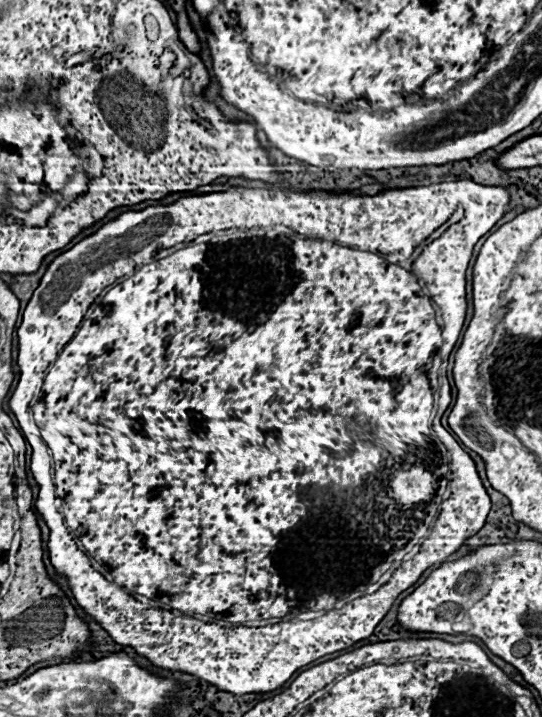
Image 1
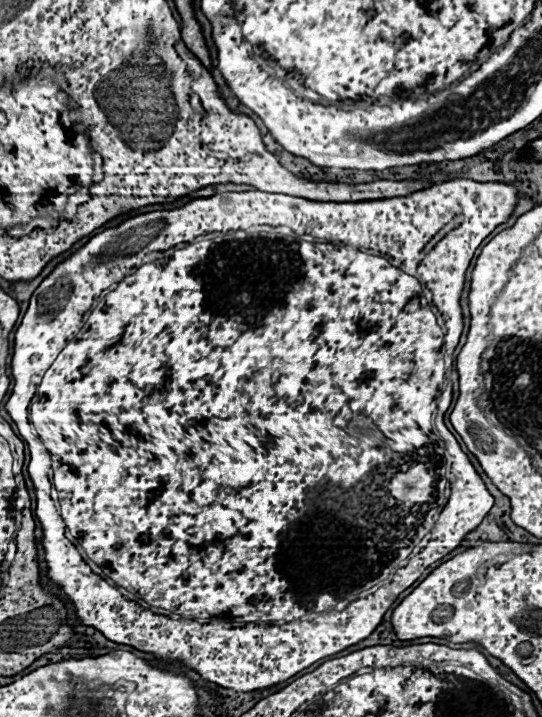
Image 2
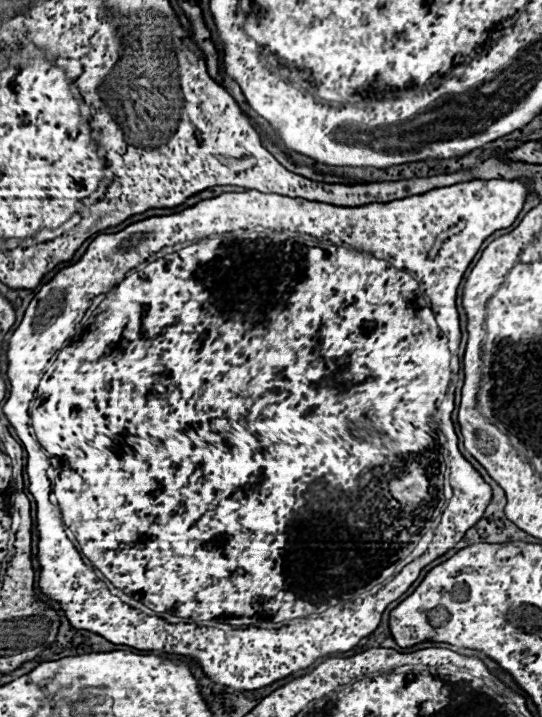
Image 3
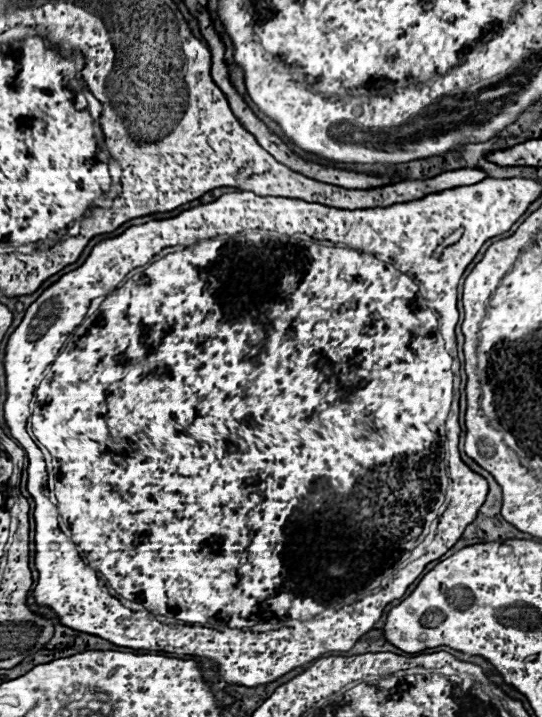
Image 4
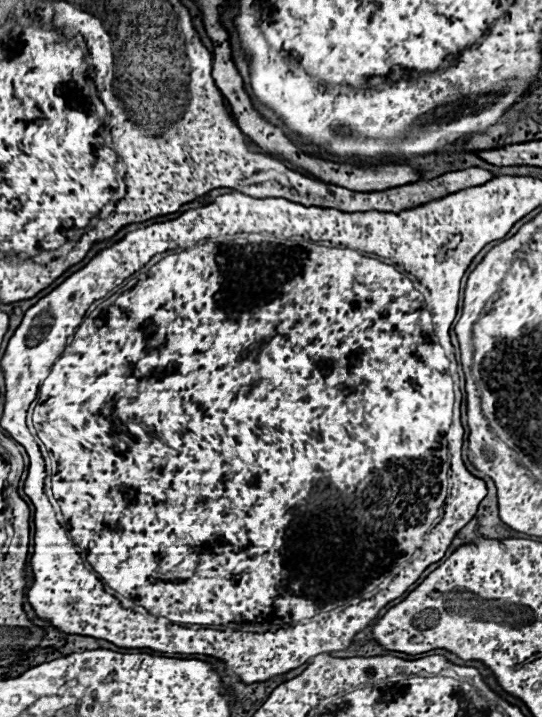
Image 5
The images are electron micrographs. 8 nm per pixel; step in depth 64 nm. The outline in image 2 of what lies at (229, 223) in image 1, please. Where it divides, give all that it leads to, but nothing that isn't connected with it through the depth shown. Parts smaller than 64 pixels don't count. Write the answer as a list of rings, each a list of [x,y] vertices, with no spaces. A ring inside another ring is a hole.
[[[458,178],[458,180],[448,180],[448,182],[442,182],[442,184],[434,184],[434,186],[430,186],[430,188],[424,188],[424,190],[418,190],[418,192],[412,192],[412,194],[408,194],[408,196],[396,196],[396,198],[382,198],[382,200],[368,200],[368,202],[320,202],[320,200],[306,200],[306,198],[298,198],[298,196],[288,196],[288,194],[272,194],[272,192],[262,192],[262,190],[250,190],[250,192],[224,192],[224,194],[214,194],[214,196],[210,196],[210,198],[196,198],[196,200],[190,200],[190,202],[186,202],[186,204],[184,204],[184,206],[182,206],[182,208],[174,208],[174,210],[156,210],[156,212],[146,212],[146,214],[138,214],[138,216],[130,216],[130,218],[126,218],[126,220],[124,220],[124,222],[122,222],[122,224],[118,224],[118,226],[114,226],[114,228],[106,228],[106,230],[104,230],[104,232],[100,232],[100,234],[96,234],[96,236],[92,236],[92,238],[90,238],[90,240],[88,240],[88,242],[86,242],[86,244],[84,244],[84,246],[82,246],[82,248],[78,248],[78,250],[76,250],[76,252],[74,252],[74,254],[70,254],[70,256],[68,256],[68,258],[66,258],[66,260],[62,260],[62,262],[60,262],[60,264],[58,264],[58,266],[56,266],[56,268],[54,268],[54,270],[52,270],[52,272],[50,272],[50,274],[48,274],[48,276],[46,276],[46,278],[44,278],[44,282],[42,282],[42,284],[40,284],[40,286],[38,286],[38,288],[36,288],[36,292],[34,292],[34,294],[32,294],[32,298],[30,298],[30,306],[28,306],[28,310],[26,310],[26,314],[24,314],[24,318],[22,318],[22,324],[20,324],[20,326],[18,326],[18,330],[16,330],[16,334],[14,334],[14,356],[12,356],[12,378],[14,378],[14,388],[12,388],[12,396],[10,396],[10,400],[8,400],[8,402],[6,402],[6,410],[8,410],[8,414],[10,414],[10,418],[12,418],[12,420],[14,420],[14,422],[16,422],[16,426],[18,426],[18,432],[20,432],[20,438],[22,438],[22,440],[24,440],[24,442],[26,442],[26,444],[28,444],[28,448],[30,448],[30,464],[28,464],[28,474],[30,474],[30,478],[32,478],[32,482],[34,482],[34,490],[36,490],[36,517],[37,517],[37,518],[38,518],[38,520],[40,520],[40,524],[42,524],[42,528],[44,528],[44,540],[42,540],[42,546],[44,546],[44,552],[46,552],[46,562],[48,562],[48,578],[50,578],[50,582],[52,582],[52,584],[56,584],[56,586],[60,586],[60,588],[62,588],[62,590],[64,590],[64,594],[66,594],[66,596],[68,596],[68,598],[70,598],[70,600],[72,600],[72,604],[74,604],[74,606],[76,606],[76,616],[78,616],[78,622],[80,622],[80,624],[84,624],[84,626],[94,626],[94,628],[96,628],[96,630],[100,630],[100,632],[102,632],[102,634],[104,634],[104,636],[106,636],[106,638],[108,638],[108,640],[112,640],[112,642],[116,642],[116,644],[126,644],[126,646],[132,646],[132,648],[136,648],[136,650],[140,650],[140,652],[148,652],[148,654],[154,654],[154,658],[156,658],[156,660],[160,660],[160,662],[164,662],[164,664],[176,664],[176,662],[178,662],[178,664],[182,664],[182,666],[186,666],[186,668],[192,668],[192,670],[196,670],[196,672],[198,672],[198,674],[200,674],[200,676],[202,676],[202,678],[206,678],[206,680],[210,680],[210,682],[214,682],[214,684],[218,684],[218,686],[222,686],[222,688],[230,688],[230,690],[234,690],[234,692],[252,692],[252,690],[264,690],[264,688],[270,688],[270,686],[276,686],[276,684],[280,684],[280,682],[284,682],[284,680],[288,680],[288,678],[292,678],[292,676],[294,676],[294,674],[298,674],[298,672],[300,672],[300,670],[302,670],[302,668],[308,668],[308,666],[310,666],[310,664],[314,664],[314,662],[316,662],[316,660],[320,660],[320,658],[324,658],[324,656],[330,656],[330,654],[336,654],[336,652],[342,652],[342,650],[346,650],[346,648],[348,648],[348,646],[352,646],[352,644],[358,644],[358,642],[360,642],[360,640],[364,640],[364,638],[368,638],[368,636],[370,636],[370,634],[372,634],[372,632],[374,632],[374,630],[376,630],[376,626],[378,626],[378,624],[380,624],[380,620],[382,620],[382,616],[384,616],[384,614],[386,614],[386,610],[388,610],[388,608],[390,608],[390,604],[392,604],[392,602],[394,602],[394,600],[396,600],[396,598],[398,598],[398,594],[402,594],[402,592],[404,592],[404,590],[406,590],[406,588],[410,588],[410,586],[412,586],[412,584],[414,584],[414,582],[416,582],[416,580],[418,580],[418,578],[420,578],[420,574],[422,574],[422,572],[424,572],[424,570],[426,570],[426,568],[428,568],[428,566],[430,566],[430,564],[434,564],[434,562],[438,562],[438,560],[440,560],[440,558],[444,558],[444,556],[446,556],[446,554],[450,554],[450,552],[452,552],[452,550],[456,550],[456,548],[458,548],[458,546],[460,546],[460,542],[462,542],[462,540],[464,540],[464,536],[466,536],[466,534],[470,534],[470,532],[472,532],[472,530],[476,530],[476,528],[478,528],[478,526],[480,526],[480,524],[482,524],[482,520],[484,520],[484,518],[486,518],[486,514],[488,514],[488,512],[490,512],[490,508],[492,508],[492,504],[494,504],[494,498],[492,498],[492,496],[490,496],[490,492],[488,492],[488,490],[486,490],[486,486],[484,486],[484,482],[482,482],[482,478],[480,478],[480,476],[478,476],[478,472],[476,472],[476,470],[474,470],[474,466],[472,466],[472,462],[470,462],[470,460],[468,460],[468,458],[466,458],[466,454],[464,454],[464,452],[462,452],[462,450],[460,450],[460,446],[459,446],[459,444],[458,444],[458,442],[457,442],[457,440],[454,440],[454,436],[452,436],[452,434],[450,434],[450,432],[448,432],[448,428],[447,428],[447,427],[446,427],[446,425],[445,425],[445,423],[444,423],[444,415],[445,415],[445,413],[446,413],[446,412],[447,412],[447,410],[448,410],[448,409],[449,409],[449,407],[450,407],[450,405],[451,405],[451,402],[452,402],[452,394],[453,394],[453,385],[452,385],[452,384],[451,384],[451,383],[452,383],[452,382],[446,382],[446,379],[444,379],[444,376],[445,376],[445,375],[446,375],[446,373],[447,373],[447,372],[448,372],[448,371],[450,371],[450,370],[452,370],[452,369],[453,369],[453,368],[454,368],[454,358],[453,358],[453,357],[452,357],[452,356],[450,356],[450,355],[449,355],[449,354],[453,354],[453,352],[454,352],[454,351],[455,351],[455,349],[456,349],[456,347],[457,347],[457,345],[458,345],[458,343],[459,343],[459,340],[460,340],[460,334],[462,334],[462,306],[460,306],[460,296],[462,296],[462,290],[464,290],[464,274],[466,274],[466,268],[468,268],[468,264],[470,264],[470,260],[472,260],[472,256],[474,256],[474,252],[476,252],[476,248],[478,248],[478,246],[480,246],[480,242],[482,242],[482,240],[484,240],[484,238],[486,238],[486,236],[488,236],[488,234],[490,234],[490,232],[492,232],[492,230],[494,230],[494,228],[496,228],[496,226],[498,226],[498,224],[504,224],[504,222],[506,222],[506,220],[508,220],[508,216],[510,216],[510,214],[512,214],[512,212],[514,212],[514,208],[516,208],[516,204],[518,204],[518,194],[516,194],[516,188],[514,188],[514,186],[508,186],[508,184],[502,184],[502,182],[474,182],[474,180],[466,180],[466,178]],[[458,212],[464,212],[464,216],[466,216],[466,220],[464,220],[464,222],[462,222],[462,224],[460,224],[460,226],[458,226],[458,228],[454,228],[454,230],[452,230],[452,232],[448,232],[448,234],[446,234],[446,236],[444,236],[444,238],[442,238],[442,240],[440,240],[440,242],[438,242],[438,244],[436,244],[436,246],[434,246],[434,250],[430,250],[430,252],[428,252],[428,254],[424,254],[424,258],[422,258],[422,260],[420,260],[420,262],[418,262],[418,256],[420,256],[420,250],[422,250],[422,248],[424,248],[424,246],[426,246],[426,242],[428,242],[428,240],[430,240],[430,238],[432,238],[432,236],[434,236],[434,234],[436,234],[436,232],[438,232],[438,230],[440,230],[440,228],[442,228],[442,226],[444,226],[444,224],[446,224],[446,222],[450,222],[450,220],[452,220],[452,218],[454,218],[454,216],[456,216],[456,214],[458,214]],[[258,224],[266,224],[266,226],[288,226],[288,228],[292,228],[292,230],[294,230],[294,232],[296,232],[296,234],[310,234],[310,236],[314,236],[314,238],[324,238],[324,240],[328,240],[328,242],[336,242],[336,240],[338,240],[338,242],[342,242],[342,244],[348,244],[348,246],[336,246],[336,244],[322,244],[322,242],[306,242],[306,240],[300,240],[300,238],[296,238],[296,236],[282,236],[282,238],[274,238],[274,240],[272,240],[272,238],[246,238],[246,240],[232,240],[232,242],[222,242],[222,244],[210,244],[210,242],[198,242],[198,244],[194,244],[194,246],[188,246],[188,248],[182,248],[182,250],[176,250],[176,252],[174,252],[174,254],[172,254],[172,256],[168,256],[168,258],[166,258],[166,260],[156,260],[156,262],[150,262],[150,264],[144,264],[144,266],[140,266],[140,264],[142,264],[142,258],[144,258],[144,254],[150,254],[150,252],[158,252],[158,250],[168,250],[168,248],[171,248],[171,247],[174,247],[174,246],[176,246],[176,244],[180,244],[180,242],[190,242],[190,240],[194,240],[194,238],[196,238],[196,236],[200,236],[200,234],[210,234],[210,233],[212,233],[212,232],[216,232],[216,230],[240,230],[240,228],[242,228],[242,230],[244,230],[244,228],[250,228],[250,226],[258,226]],[[350,246],[354,246],[354,248],[350,248]],[[378,254],[384,254],[384,256],[378,256]],[[410,262],[414,262],[414,264],[412,264],[412,266],[410,266]],[[134,266],[140,266],[140,268],[138,268],[138,270],[136,270],[136,272],[134,272],[134,274],[132,274],[132,276],[126,276],[126,274],[130,274],[130,270],[132,270],[132,268],[134,268]],[[398,266],[410,266],[410,268],[408,268],[408,270],[410,270],[410,272],[412,272],[412,270],[414,270],[414,272],[412,272],[412,274],[406,274],[406,272],[404,272],[404,270],[400,270],[400,268],[398,268]],[[123,278],[124,278],[124,280],[122,280],[122,279],[123,279]],[[410,278],[414,278],[414,280],[410,280]],[[120,280],[122,280],[122,282],[120,282]],[[119,282],[120,282],[120,284],[118,284],[118,286],[116,286],[116,290],[112,290],[112,292],[108,292],[108,294],[106,294],[106,298],[102,298],[102,300],[100,300],[100,302],[98,302],[98,306],[96,306],[96,308],[94,308],[94,310],[92,310],[92,314],[90,314],[90,318],[88,318],[88,320],[86,320],[86,322],[84,322],[84,326],[82,326],[82,330],[80,330],[80,322],[82,322],[82,316],[84,316],[84,312],[86,312],[86,310],[88,310],[88,308],[90,308],[90,306],[92,306],[92,302],[94,302],[94,298],[96,298],[96,296],[100,296],[100,292],[102,292],[102,291],[103,291],[103,290],[105,290],[105,289],[107,289],[107,288],[108,288],[108,287],[110,287],[110,285],[112,285],[112,284],[114,284],[114,283],[119,283]],[[420,282],[424,282],[424,284],[426,284],[426,288],[428,288],[428,290],[430,290],[430,292],[432,292],[432,294],[434,294],[434,306],[436,306],[436,308],[438,308],[438,312],[440,312],[440,318],[442,318],[442,320],[444,320],[444,326],[442,326],[442,328],[440,328],[440,326],[438,326],[438,324],[436,324],[436,316],[434,316],[434,312],[432,312],[432,304],[428,304],[428,300],[426,300],[426,298],[424,298],[424,296],[422,296],[422,284],[420,284]],[[78,330],[79,330],[79,332],[78,332]],[[76,332],[78,332],[78,333],[77,333],[77,334],[76,334]],[[74,334],[76,334],[76,336],[74,336]],[[72,336],[74,336],[74,340],[72,340],[72,342],[68,342],[68,340],[70,340],[70,338],[72,338]],[[66,342],[68,342],[68,346],[65,346],[65,347],[64,347],[64,350],[62,350],[62,346],[64,346],[64,344],[66,344]],[[58,350],[62,350],[62,352],[60,352],[60,354],[58,354]],[[56,356],[58,356],[58,358],[56,358]],[[55,359],[56,359],[56,360],[55,360]],[[53,362],[54,362],[54,364],[52,364],[52,363],[53,363]],[[51,365],[52,365],[52,366],[51,366]],[[46,366],[50,366],[50,368],[48,368],[48,370],[46,370]],[[44,372],[48,372],[48,374],[44,374]],[[42,374],[44,374],[44,378],[42,378]],[[40,380],[42,380],[42,384],[40,384],[40,386],[38,386],[38,382],[40,382]],[[449,383],[450,383],[450,384],[449,384]],[[36,388],[38,388],[38,398],[40,398],[40,400],[38,400],[38,402],[32,402],[32,404],[31,404],[31,406],[30,406],[30,400],[32,400],[32,396],[34,396],[34,390],[36,390]],[[340,400],[348,400],[348,402],[340,402]],[[358,400],[362,400],[362,402],[358,402]],[[28,408],[30,408],[30,410],[28,410]],[[434,412],[436,412],[436,416],[438,416],[438,422],[436,422],[436,418],[434,418]],[[30,418],[31,418],[31,421],[32,421],[32,422],[30,422]],[[434,422],[436,422],[436,428],[434,428],[434,430],[430,430],[430,426],[434,426]],[[32,423],[33,423],[33,424],[32,424]],[[428,424],[430,424],[430,426],[428,426]],[[34,426],[36,426],[36,430],[38,430],[38,434],[40,434],[40,440],[42,440],[42,442],[44,442],[44,446],[42,446],[42,442],[38,442],[38,434],[36,434],[36,430],[34,430]],[[436,430],[438,430],[438,432],[440,432],[440,436],[438,436],[438,432],[436,432]],[[442,442],[444,442],[444,444],[442,444]],[[46,448],[48,448],[48,450],[46,450]],[[50,454],[52,454],[52,460],[50,460]],[[444,461],[445,461],[445,462],[444,462]],[[50,464],[52,464],[52,482],[50,482],[50,478],[48,478],[48,472],[50,472]],[[378,466],[382,466],[382,470],[378,470],[378,474],[370,474],[370,472],[372,472],[372,470],[376,470],[376,468],[378,468]],[[384,466],[386,466],[386,468],[384,468]],[[448,469],[449,469],[449,470],[448,470]],[[446,472],[448,472],[448,473],[447,473],[447,475],[446,475]],[[446,478],[447,478],[447,480],[446,480]],[[394,482],[396,482],[396,488],[394,488]],[[448,483],[449,483],[449,486],[450,486],[450,489],[451,489],[451,494],[450,494],[450,498],[448,498],[448,502],[447,502],[447,504],[446,504],[446,498],[444,498],[444,488],[446,488],[446,484],[448,484]],[[55,492],[56,492],[56,494],[57,494],[57,496],[55,496],[55,495],[54,495],[54,494],[55,494]],[[394,494],[396,494],[396,498],[394,498]],[[50,497],[51,497],[51,498],[50,498]],[[308,498],[312,498],[312,500],[308,500]],[[444,504],[446,504],[446,506],[444,506]],[[54,505],[55,505],[55,506],[54,506]],[[56,508],[57,508],[57,510],[56,510]],[[438,516],[440,516],[440,518],[438,518]],[[436,518],[438,518],[438,522],[436,522]],[[63,520],[64,520],[64,521],[63,521]],[[434,522],[436,522],[436,524],[434,524]],[[350,526],[352,526],[352,528],[350,528]],[[432,526],[434,526],[434,530],[432,530]],[[66,530],[69,530],[69,531],[70,531],[70,533],[71,533],[71,534],[74,534],[74,536],[76,536],[76,538],[78,538],[78,540],[80,540],[80,544],[82,544],[82,548],[84,548],[84,550],[86,550],[86,554],[88,554],[88,558],[90,558],[90,560],[94,560],[94,562],[96,562],[96,564],[98,564],[98,566],[100,566],[100,568],[102,568],[102,570],[104,570],[104,574],[106,574],[106,576],[110,576],[110,578],[112,578],[112,580],[114,580],[114,584],[116,584],[116,586],[122,586],[122,588],[126,588],[126,590],[128,590],[128,592],[132,592],[132,594],[136,594],[136,596],[138,596],[138,598],[142,598],[142,600],[146,600],[146,602],[148,602],[148,604],[150,604],[150,606],[156,606],[156,608],[166,608],[166,610],[170,610],[170,612],[174,612],[174,614],[180,614],[180,616],[184,616],[184,618],[194,618],[194,620],[172,620],[172,618],[168,618],[168,616],[162,616],[162,614],[154,614],[154,612],[150,612],[150,610],[146,610],[146,608],[142,608],[142,606],[138,606],[138,604],[136,604],[136,602],[132,602],[132,600],[126,600],[126,598],[124,598],[124,596],[122,596],[122,594],[120,594],[120,592],[118,592],[118,590],[116,590],[116,588],[114,588],[114,586],[111,586],[111,585],[110,585],[110,584],[108,584],[108,582],[107,582],[107,581],[106,581],[106,580],[102,580],[102,578],[100,578],[100,576],[98,576],[98,574],[94,574],[94,572],[92,572],[92,568],[90,568],[90,566],[88,566],[88,564],[86,564],[86,562],[84,562],[84,558],[82,558],[82,556],[80,556],[80,552],[78,552],[78,548],[76,548],[76,546],[74,546],[74,544],[72,544],[72,542],[70,542],[70,540],[68,540],[68,538],[66,538],[66,536],[65,536],[65,531],[66,531]],[[430,530],[432,530],[432,540],[430,540],[430,542],[428,542],[428,544],[426,544],[426,548],[422,548],[422,552],[420,552],[420,554],[416,554],[416,556],[414,556],[414,558],[410,558],[410,562],[408,562],[408,564],[406,564],[406,566],[404,566],[404,568],[400,568],[400,570],[398,570],[398,574],[394,574],[394,578],[392,578],[392,582],[390,582],[390,584],[386,584],[386,586],[382,586],[382,588],[378,588],[378,592],[374,592],[374,594],[370,594],[370,596],[366,596],[366,598],[360,598],[360,600],[354,600],[354,602],[350,602],[350,604],[348,604],[348,606],[346,606],[346,608],[344,608],[344,610],[340,610],[340,612],[338,612],[338,610],[332,610],[332,611],[329,611],[329,612],[323,612],[323,613],[321,613],[321,614],[319,614],[319,616],[318,616],[318,618],[316,618],[316,620],[310,620],[310,621],[302,621],[302,620],[296,620],[296,618],[302,618],[302,616],[304,616],[304,614],[308,614],[308,612],[310,612],[310,610],[312,610],[312,608],[314,608],[314,604],[316,604],[316,598],[318,598],[318,596],[320,596],[320,594],[332,594],[332,596],[336,596],[336,598],[346,598],[346,596],[350,596],[350,594],[352,594],[352,592],[354,592],[354,594],[358,594],[358,592],[364,592],[364,590],[368,590],[368,588],[372,588],[372,586],[374,586],[374,584],[378,584],[378,582],[380,582],[380,580],[382,580],[382,576],[384,576],[384,574],[386,574],[386,572],[388,572],[388,570],[390,570],[390,568],[392,568],[392,562],[402,562],[402,560],[406,560],[406,558],[408,558],[408,556],[410,556],[410,552],[412,552],[412,548],[414,548],[414,546],[416,546],[416,544],[418,544],[418,542],[420,542],[420,540],[422,540],[422,538],[424,538],[424,536],[426,536],[426,534],[428,534],[428,532],[430,532]],[[352,536],[354,536],[354,538],[352,538]],[[162,538],[166,538],[166,550],[170,550],[170,560],[166,560],[166,556],[162,556],[162,554],[164,554],[164,552],[162,552]],[[302,540],[304,540],[304,542],[302,542]],[[358,546],[364,546],[364,548],[358,548]],[[164,562],[174,562],[174,572],[172,572],[172,568],[170,568],[170,566],[166,566],[166,564],[164,564]],[[200,562],[202,562],[202,564],[200,564]],[[192,570],[194,570],[194,572],[192,572]],[[288,594],[296,594],[296,596],[288,596]],[[298,594],[300,594],[300,596],[298,596]],[[212,616],[226,616],[226,618],[228,618],[228,620],[230,620],[230,622],[258,622],[258,620],[262,620],[262,622],[274,622],[274,620],[286,620],[286,622],[288,622],[288,624],[282,624],[282,625],[281,625],[281,626],[277,626],[277,625],[274,625],[274,624],[269,624],[269,625],[267,625],[267,626],[266,626],[266,628],[262,628],[262,626],[244,626],[244,628],[216,628],[216,626],[214,626],[214,624],[200,624],[200,623],[199,623],[199,622],[196,622],[196,620],[198,620],[198,618],[212,618]],[[290,620],[292,620],[292,622],[290,622]]]

